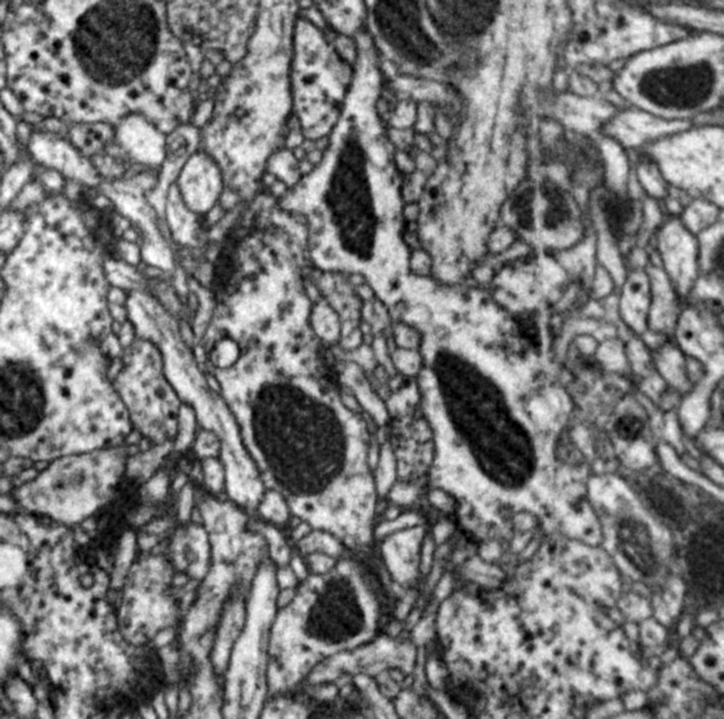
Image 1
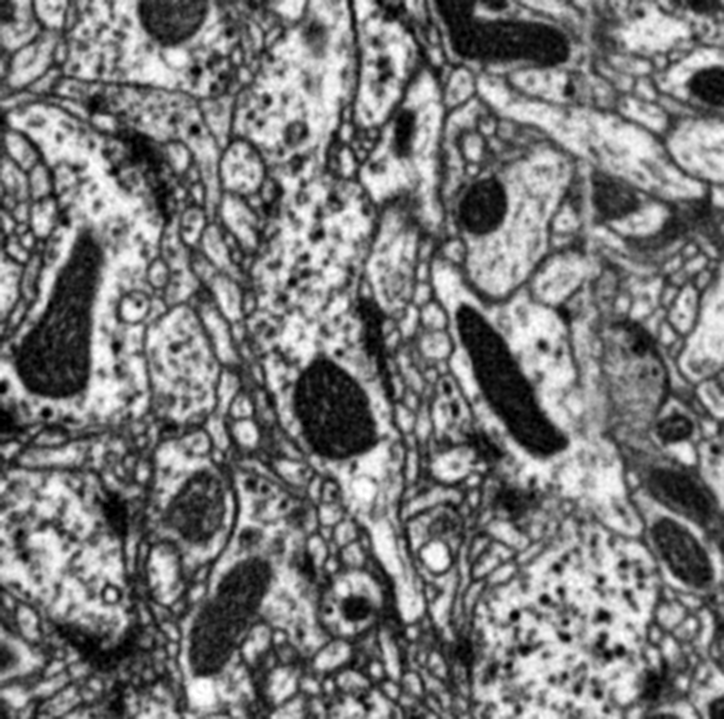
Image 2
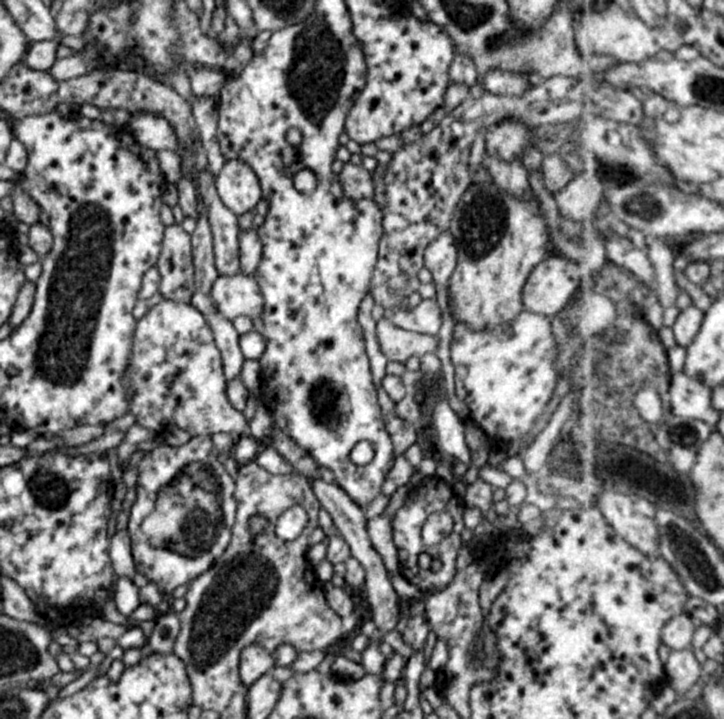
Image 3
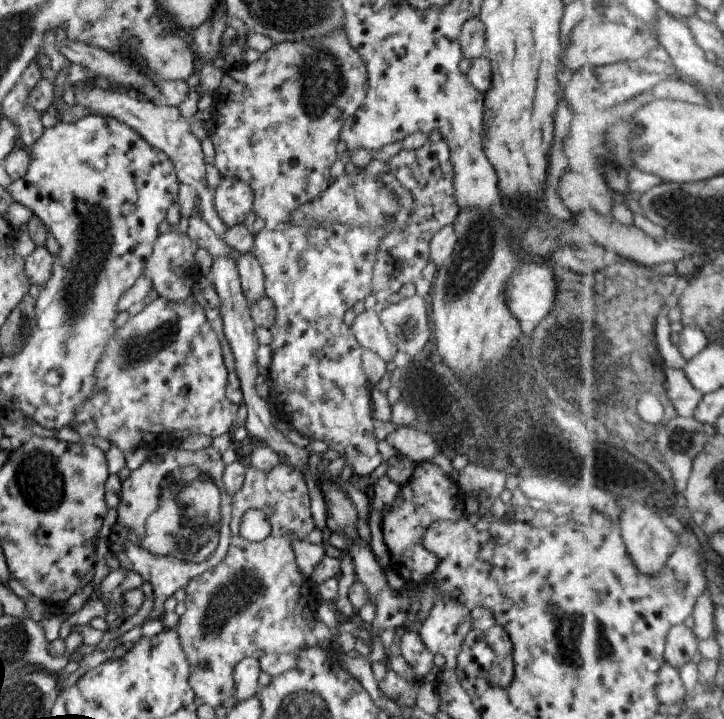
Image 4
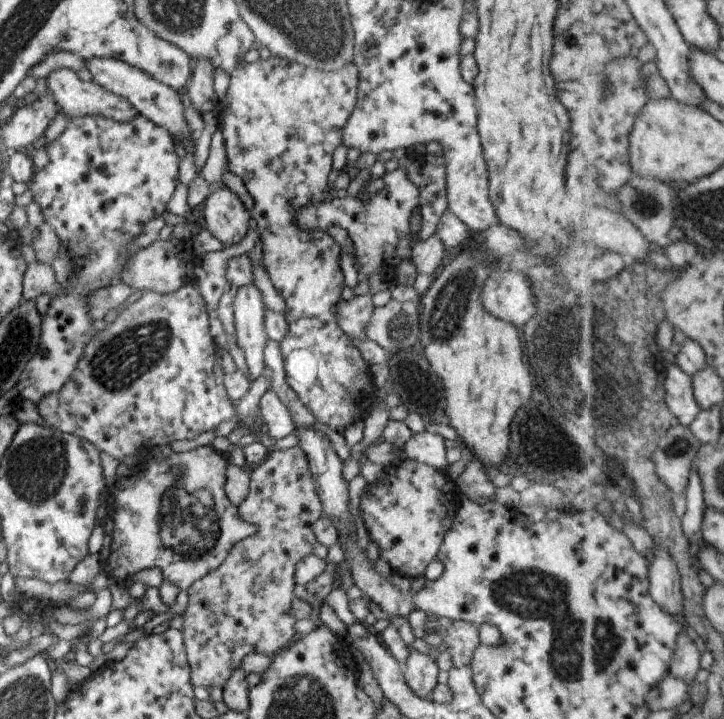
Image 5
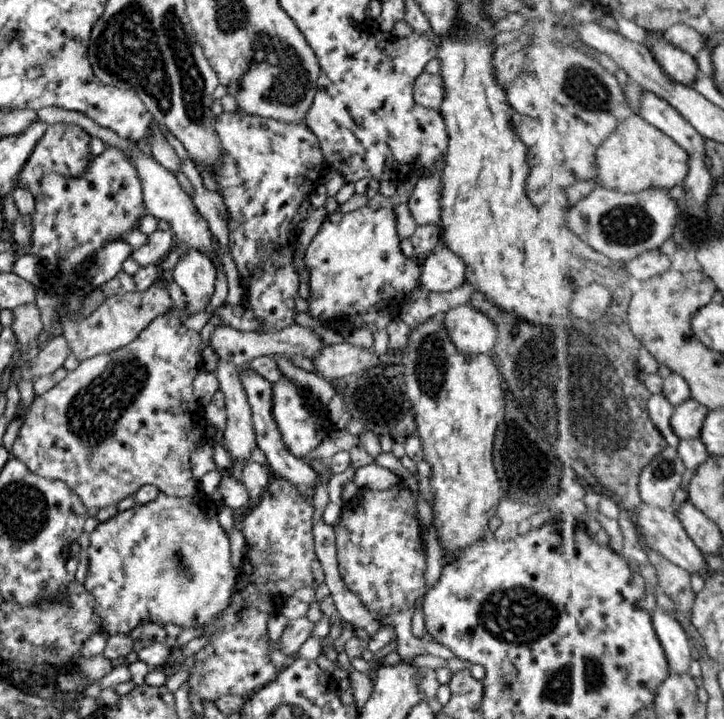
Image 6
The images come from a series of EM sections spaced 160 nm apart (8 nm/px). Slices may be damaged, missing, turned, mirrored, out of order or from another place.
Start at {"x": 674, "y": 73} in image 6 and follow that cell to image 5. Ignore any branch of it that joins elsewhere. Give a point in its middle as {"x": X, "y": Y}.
{"x": 701, "y": 30}

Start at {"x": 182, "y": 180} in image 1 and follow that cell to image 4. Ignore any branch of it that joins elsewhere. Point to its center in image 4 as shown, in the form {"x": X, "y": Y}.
{"x": 232, "y": 198}

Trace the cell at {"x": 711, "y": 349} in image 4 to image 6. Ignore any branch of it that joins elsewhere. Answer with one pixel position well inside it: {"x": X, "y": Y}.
{"x": 688, "y": 421}

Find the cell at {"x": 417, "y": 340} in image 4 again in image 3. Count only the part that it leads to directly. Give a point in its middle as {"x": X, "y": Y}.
{"x": 424, "y": 319}

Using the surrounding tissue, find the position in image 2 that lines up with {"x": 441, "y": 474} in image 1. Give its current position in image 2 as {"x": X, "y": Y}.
{"x": 476, "y": 457}

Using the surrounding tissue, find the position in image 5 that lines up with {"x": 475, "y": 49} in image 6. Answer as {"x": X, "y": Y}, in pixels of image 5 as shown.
{"x": 516, "y": 23}

